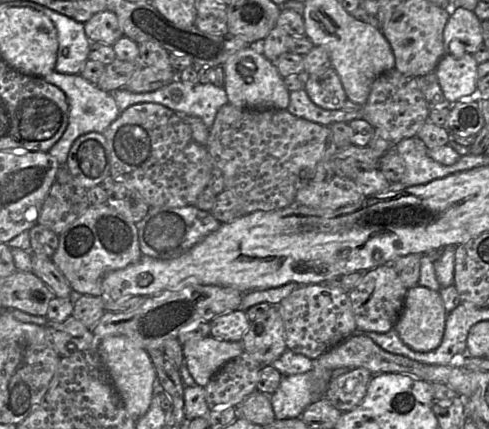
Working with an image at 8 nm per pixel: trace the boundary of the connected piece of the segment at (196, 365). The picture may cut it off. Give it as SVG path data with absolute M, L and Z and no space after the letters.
M212 336L182 346L184 363L196 385L205 387L211 377L228 361L239 356L243 345L238 341L223 341Z

